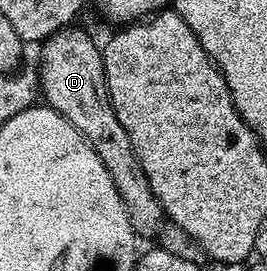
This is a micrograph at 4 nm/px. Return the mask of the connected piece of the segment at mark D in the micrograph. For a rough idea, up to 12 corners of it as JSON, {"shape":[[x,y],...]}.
{"shape":[[76,28],[43,42],[38,85],[94,147],[137,238],[164,208],[110,103],[101,46]]}

